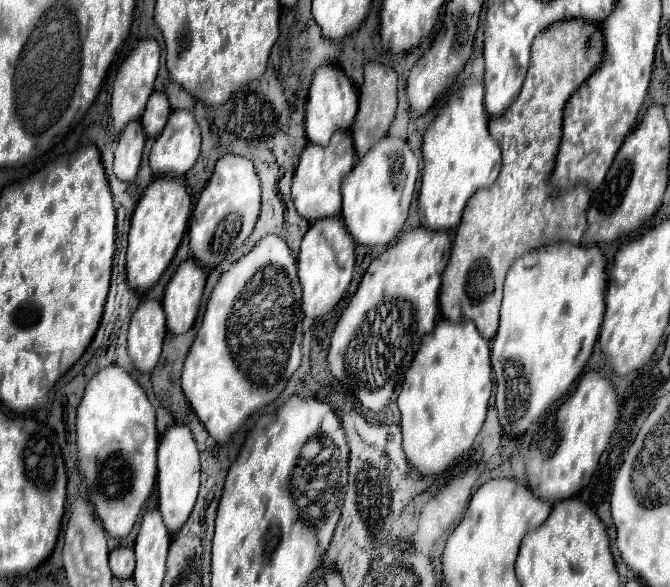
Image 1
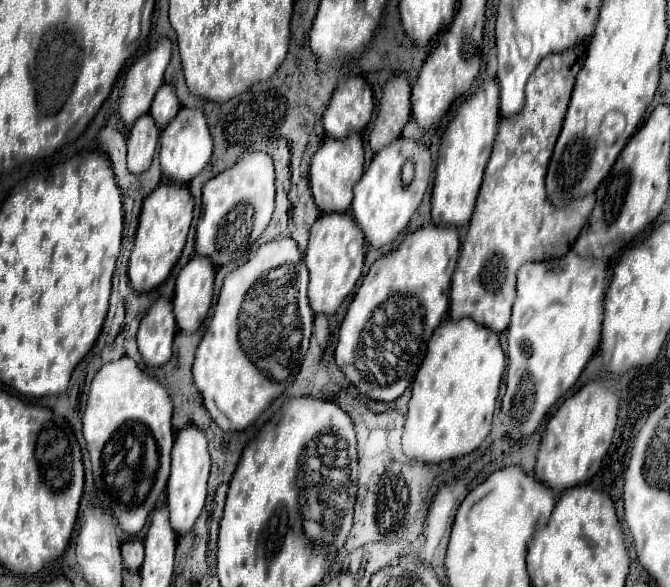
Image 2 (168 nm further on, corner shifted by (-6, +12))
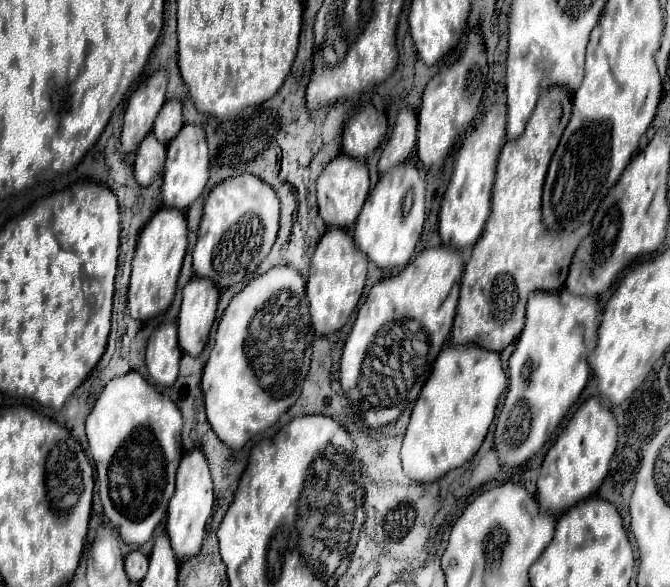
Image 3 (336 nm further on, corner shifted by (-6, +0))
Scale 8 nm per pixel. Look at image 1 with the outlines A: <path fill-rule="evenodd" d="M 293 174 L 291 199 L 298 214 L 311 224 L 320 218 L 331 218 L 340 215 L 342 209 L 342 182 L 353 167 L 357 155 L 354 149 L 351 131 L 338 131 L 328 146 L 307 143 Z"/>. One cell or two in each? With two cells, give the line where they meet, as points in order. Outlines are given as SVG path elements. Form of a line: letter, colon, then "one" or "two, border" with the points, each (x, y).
A: one

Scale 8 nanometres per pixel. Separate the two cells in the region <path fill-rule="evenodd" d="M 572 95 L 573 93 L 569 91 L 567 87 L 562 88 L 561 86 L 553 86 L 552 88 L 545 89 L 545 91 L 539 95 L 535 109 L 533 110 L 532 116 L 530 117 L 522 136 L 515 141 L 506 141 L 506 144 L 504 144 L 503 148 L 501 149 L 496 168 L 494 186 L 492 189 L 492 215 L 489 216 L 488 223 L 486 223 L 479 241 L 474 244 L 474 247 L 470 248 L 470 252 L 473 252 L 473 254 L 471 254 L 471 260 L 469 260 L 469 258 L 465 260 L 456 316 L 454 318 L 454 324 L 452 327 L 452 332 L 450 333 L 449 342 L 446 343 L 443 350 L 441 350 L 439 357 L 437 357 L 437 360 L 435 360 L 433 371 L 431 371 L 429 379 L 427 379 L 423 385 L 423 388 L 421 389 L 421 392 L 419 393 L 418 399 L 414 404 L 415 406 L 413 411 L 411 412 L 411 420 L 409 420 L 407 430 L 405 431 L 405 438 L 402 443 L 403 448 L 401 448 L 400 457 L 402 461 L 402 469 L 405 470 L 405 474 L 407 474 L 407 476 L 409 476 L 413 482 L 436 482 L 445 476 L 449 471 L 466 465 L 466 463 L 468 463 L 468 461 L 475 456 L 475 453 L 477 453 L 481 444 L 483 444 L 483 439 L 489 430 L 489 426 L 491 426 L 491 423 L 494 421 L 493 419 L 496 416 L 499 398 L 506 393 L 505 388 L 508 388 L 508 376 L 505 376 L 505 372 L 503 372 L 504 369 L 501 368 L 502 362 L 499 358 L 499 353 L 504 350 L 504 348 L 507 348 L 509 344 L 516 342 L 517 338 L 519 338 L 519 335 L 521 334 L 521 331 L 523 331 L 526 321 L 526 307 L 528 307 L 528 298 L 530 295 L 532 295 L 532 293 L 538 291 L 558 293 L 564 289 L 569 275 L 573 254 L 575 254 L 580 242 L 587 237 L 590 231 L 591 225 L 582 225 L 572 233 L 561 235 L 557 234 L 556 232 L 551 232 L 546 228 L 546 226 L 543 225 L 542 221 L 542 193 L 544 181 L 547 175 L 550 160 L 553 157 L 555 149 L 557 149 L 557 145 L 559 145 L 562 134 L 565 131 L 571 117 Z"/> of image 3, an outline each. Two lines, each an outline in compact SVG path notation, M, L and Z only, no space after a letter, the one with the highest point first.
M567 87L545 89L539 95L522 136L515 141L506 141L501 149L492 189L492 215L479 241L470 248L470 252L473 252L471 260L465 260L456 316L449 339L453 345L474 345L500 353L509 344L516 342L523 331L529 296L538 291L558 293L566 285L573 254L587 237L591 225L582 225L566 235L551 232L542 221L542 193L550 160L571 117L572 95Z
M450 342L441 350L414 404L400 451L402 469L413 482L436 482L449 471L466 465L475 456L494 421L499 398L508 388L508 376L501 368L499 357L499 353L492 350L474 345L453 345Z

